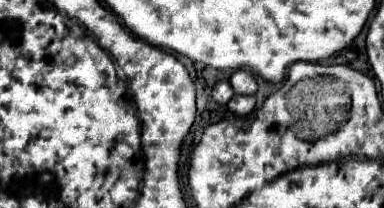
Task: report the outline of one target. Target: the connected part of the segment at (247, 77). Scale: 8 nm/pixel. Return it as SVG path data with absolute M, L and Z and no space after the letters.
M234 71L230 77L230 85L236 95L254 95L256 93L256 81L248 71Z

